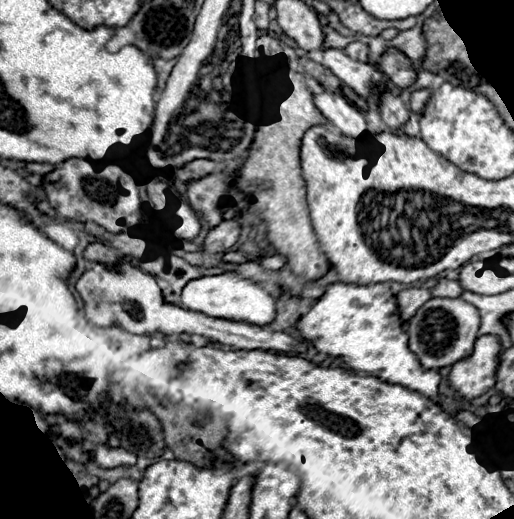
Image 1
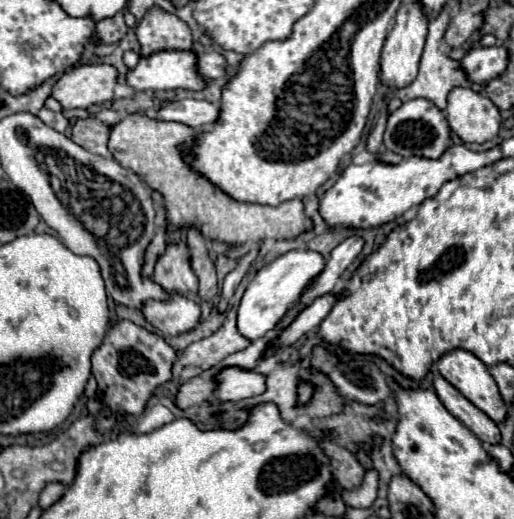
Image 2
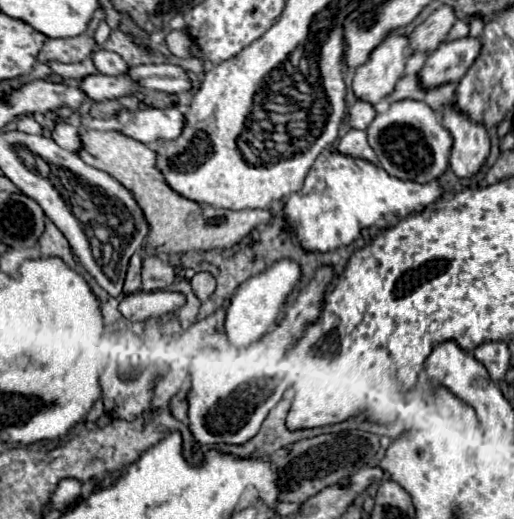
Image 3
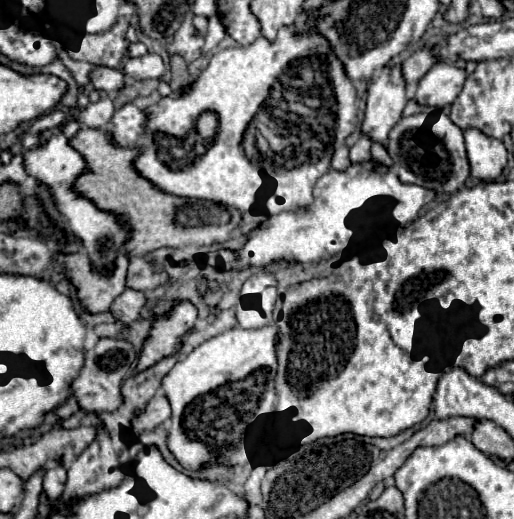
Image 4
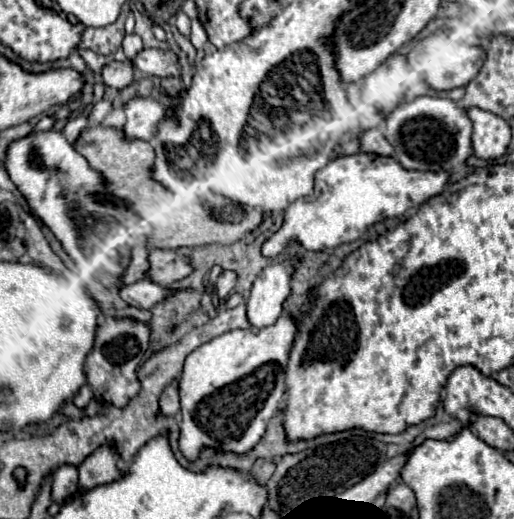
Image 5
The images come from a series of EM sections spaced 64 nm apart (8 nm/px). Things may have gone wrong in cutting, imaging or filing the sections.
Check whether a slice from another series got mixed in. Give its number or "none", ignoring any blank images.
none

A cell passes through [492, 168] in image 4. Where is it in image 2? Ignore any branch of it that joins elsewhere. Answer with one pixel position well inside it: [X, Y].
[474, 118]

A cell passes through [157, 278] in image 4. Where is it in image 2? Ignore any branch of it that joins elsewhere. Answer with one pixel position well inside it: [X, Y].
[174, 272]

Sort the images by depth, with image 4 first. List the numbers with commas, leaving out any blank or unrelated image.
4, 5, 3, 1, 2

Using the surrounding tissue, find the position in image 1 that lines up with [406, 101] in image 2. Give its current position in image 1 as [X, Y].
[464, 298]

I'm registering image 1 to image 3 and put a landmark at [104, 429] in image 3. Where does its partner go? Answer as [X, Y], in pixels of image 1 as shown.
[24, 182]

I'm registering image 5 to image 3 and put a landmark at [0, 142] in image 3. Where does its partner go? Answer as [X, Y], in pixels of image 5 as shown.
[14, 137]

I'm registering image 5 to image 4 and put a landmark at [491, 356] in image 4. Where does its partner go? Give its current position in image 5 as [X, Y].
[499, 359]

